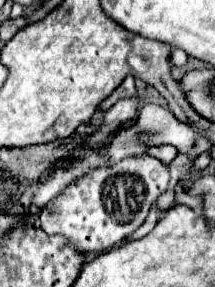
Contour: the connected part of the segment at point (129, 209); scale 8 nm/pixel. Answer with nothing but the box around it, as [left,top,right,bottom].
[40,157,168,253]

